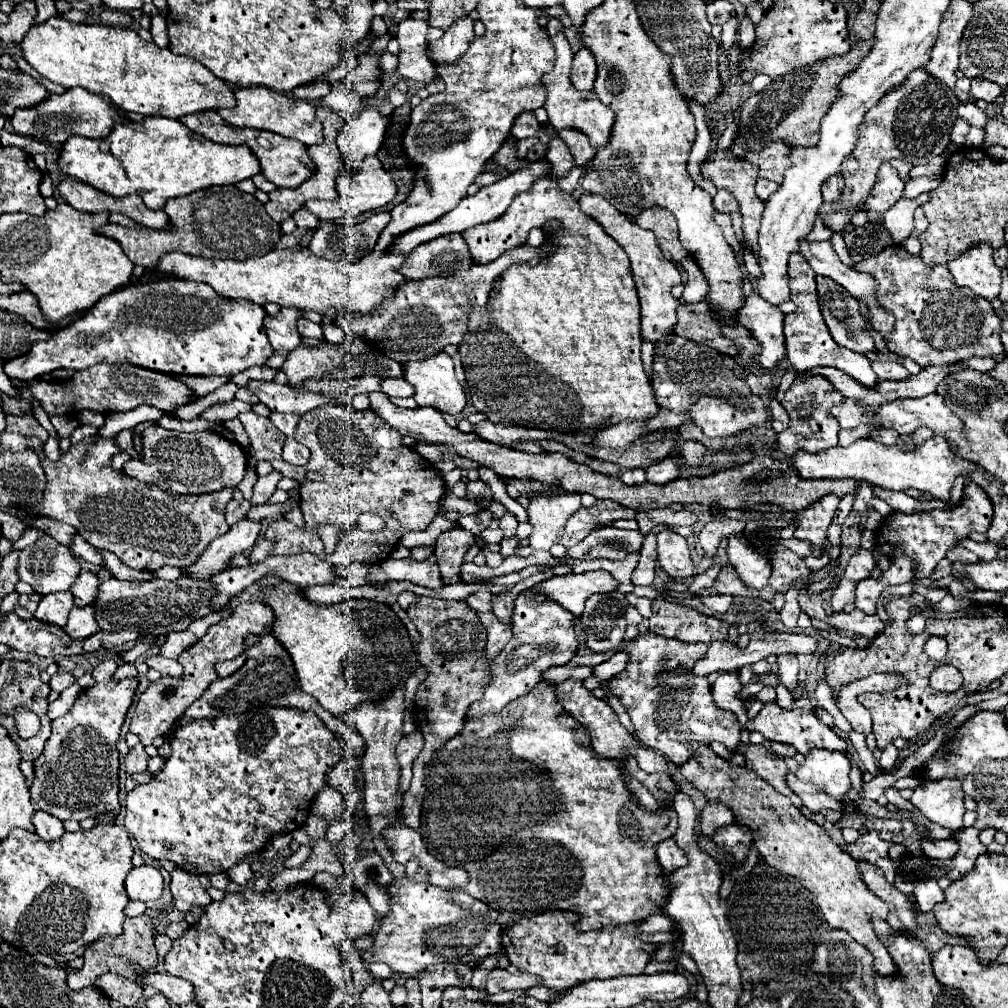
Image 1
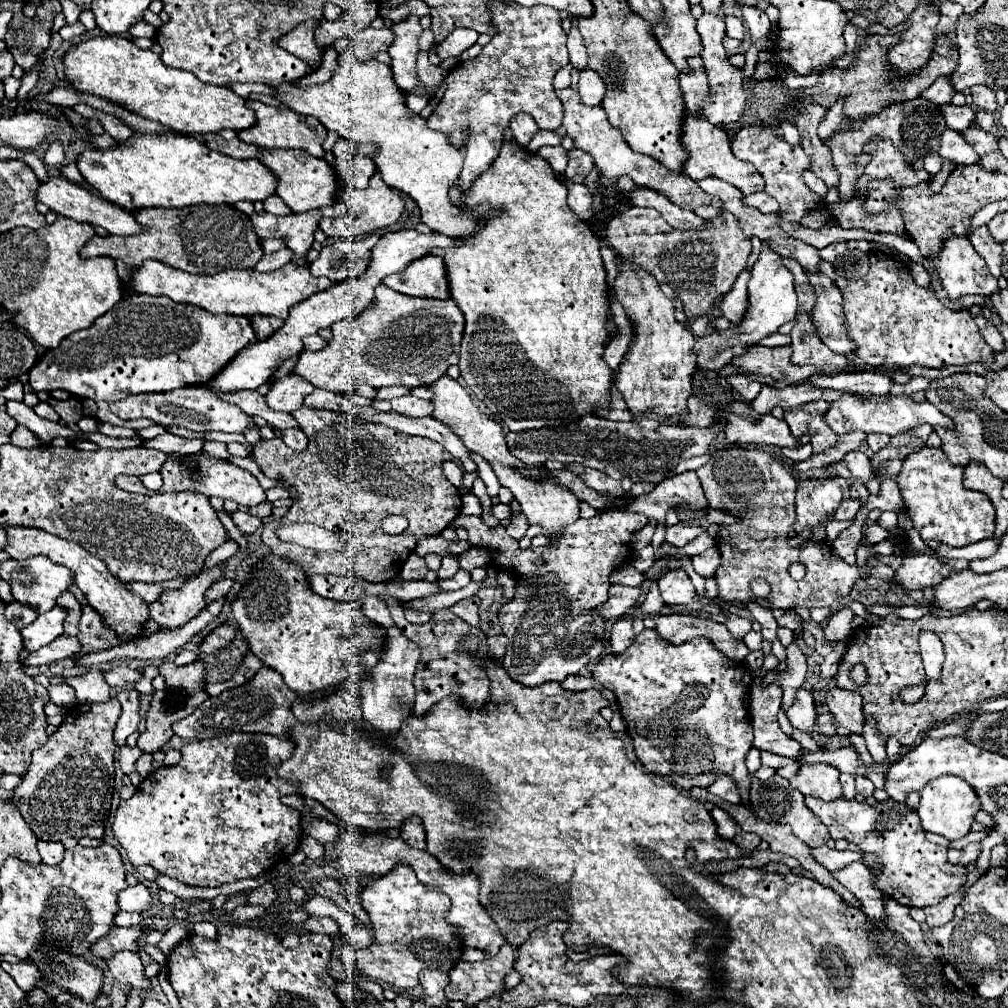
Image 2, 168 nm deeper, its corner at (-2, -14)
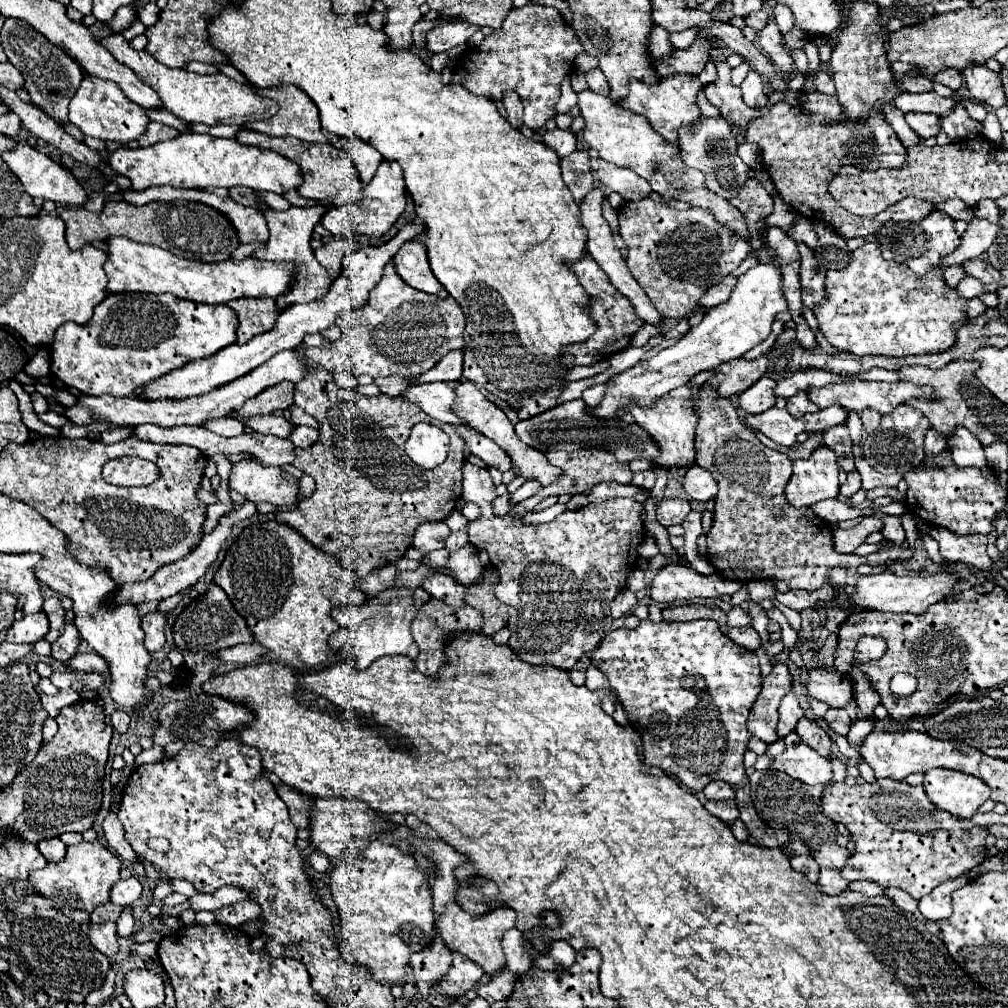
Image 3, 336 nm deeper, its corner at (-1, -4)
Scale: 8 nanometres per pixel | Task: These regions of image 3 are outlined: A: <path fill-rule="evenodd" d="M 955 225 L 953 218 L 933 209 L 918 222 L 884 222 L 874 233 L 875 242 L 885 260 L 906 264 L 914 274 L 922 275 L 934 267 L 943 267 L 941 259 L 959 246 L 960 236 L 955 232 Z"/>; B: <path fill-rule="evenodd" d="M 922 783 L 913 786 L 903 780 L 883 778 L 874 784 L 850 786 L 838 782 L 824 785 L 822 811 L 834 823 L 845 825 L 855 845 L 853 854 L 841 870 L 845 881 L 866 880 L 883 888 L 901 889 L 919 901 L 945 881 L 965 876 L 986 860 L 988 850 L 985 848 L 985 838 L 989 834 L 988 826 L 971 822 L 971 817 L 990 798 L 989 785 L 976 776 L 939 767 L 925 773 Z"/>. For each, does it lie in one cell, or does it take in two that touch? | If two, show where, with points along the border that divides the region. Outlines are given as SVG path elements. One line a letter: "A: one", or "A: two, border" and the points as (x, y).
A: one
B: two, border (923, 785), (925, 794), (935, 806), (959, 817), (970, 819)

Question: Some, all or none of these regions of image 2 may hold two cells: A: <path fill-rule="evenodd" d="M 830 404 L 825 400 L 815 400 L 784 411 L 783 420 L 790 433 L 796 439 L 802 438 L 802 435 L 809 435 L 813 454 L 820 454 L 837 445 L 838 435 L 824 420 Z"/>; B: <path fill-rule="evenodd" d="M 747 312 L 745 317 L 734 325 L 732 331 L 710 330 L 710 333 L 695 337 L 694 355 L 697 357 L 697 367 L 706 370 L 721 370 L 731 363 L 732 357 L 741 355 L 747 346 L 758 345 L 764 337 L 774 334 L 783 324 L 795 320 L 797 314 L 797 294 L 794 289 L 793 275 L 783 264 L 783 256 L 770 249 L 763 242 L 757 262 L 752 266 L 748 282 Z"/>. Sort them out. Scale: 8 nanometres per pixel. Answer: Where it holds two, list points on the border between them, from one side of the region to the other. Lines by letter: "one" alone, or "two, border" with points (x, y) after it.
A: one
B: one

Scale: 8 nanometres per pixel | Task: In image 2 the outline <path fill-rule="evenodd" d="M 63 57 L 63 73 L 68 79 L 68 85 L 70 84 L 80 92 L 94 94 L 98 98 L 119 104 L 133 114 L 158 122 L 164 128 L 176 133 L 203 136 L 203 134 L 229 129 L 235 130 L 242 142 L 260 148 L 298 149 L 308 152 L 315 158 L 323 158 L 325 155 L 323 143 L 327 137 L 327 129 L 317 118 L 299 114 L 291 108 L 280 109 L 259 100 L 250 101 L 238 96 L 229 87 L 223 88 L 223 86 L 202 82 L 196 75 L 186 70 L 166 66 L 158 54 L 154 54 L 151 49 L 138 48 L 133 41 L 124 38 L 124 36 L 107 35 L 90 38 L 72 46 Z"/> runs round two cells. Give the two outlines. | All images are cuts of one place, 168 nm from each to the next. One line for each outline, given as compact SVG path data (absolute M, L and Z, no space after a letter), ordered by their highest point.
M124 36L90 38L72 46L63 57L63 73L68 85L119 104L176 133L203 136L225 129L237 133L255 124L255 114L247 108L245 99L232 89L202 82L186 70L170 68L151 49L142 50Z
M245 99L245 104L255 114L256 120L253 126L237 132L237 136L242 142L260 148L303 150L311 156L315 156L315 158L323 158L325 155L323 143L327 137L327 129L317 118L299 114L291 108L280 109L259 100L250 101Z

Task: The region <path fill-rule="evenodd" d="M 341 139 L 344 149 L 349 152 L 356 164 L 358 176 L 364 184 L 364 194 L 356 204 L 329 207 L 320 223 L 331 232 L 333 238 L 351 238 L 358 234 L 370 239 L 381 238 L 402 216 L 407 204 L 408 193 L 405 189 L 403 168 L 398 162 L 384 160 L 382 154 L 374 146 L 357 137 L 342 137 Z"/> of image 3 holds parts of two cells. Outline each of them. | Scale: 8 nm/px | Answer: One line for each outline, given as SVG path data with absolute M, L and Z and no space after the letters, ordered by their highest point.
M342 137L342 145L356 164L362 184L367 185L374 178L378 166L384 161L382 154L371 144L363 140Z
M384 160L378 166L374 178L369 184L364 185L362 199L356 204L343 206L331 206L322 216L320 223L331 232L333 238L354 237L358 234L367 238L381 238L389 232L389 228L402 216L406 204L407 195L405 189L403 168L398 162Z

